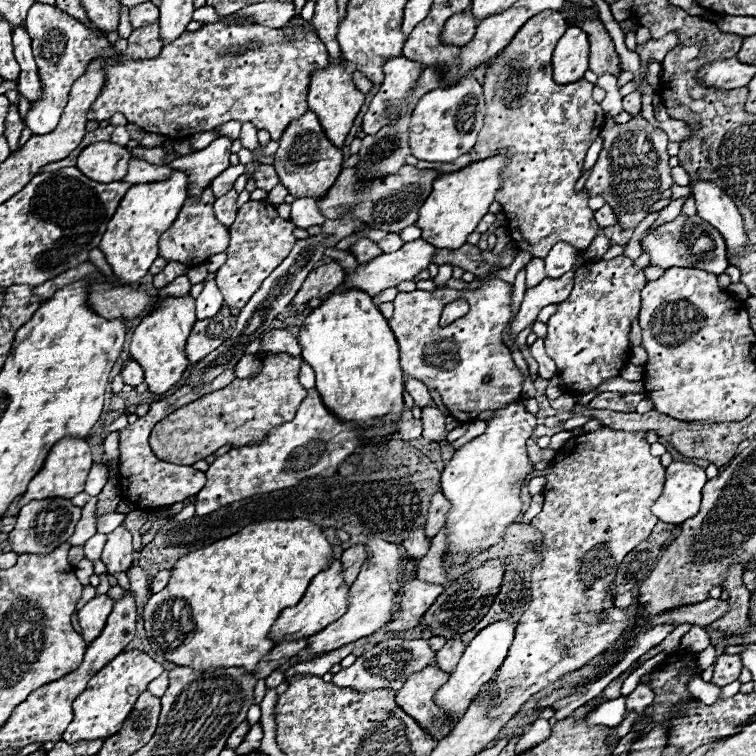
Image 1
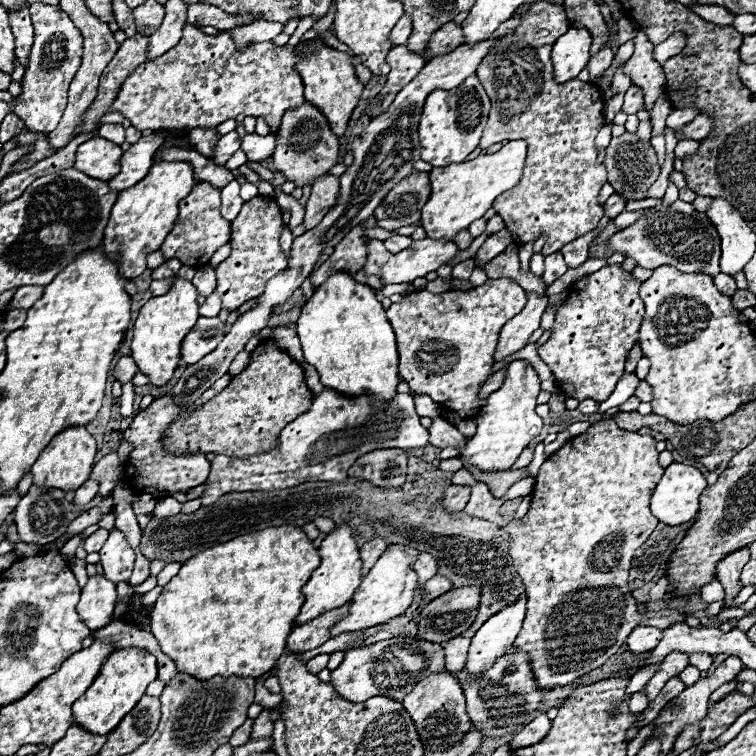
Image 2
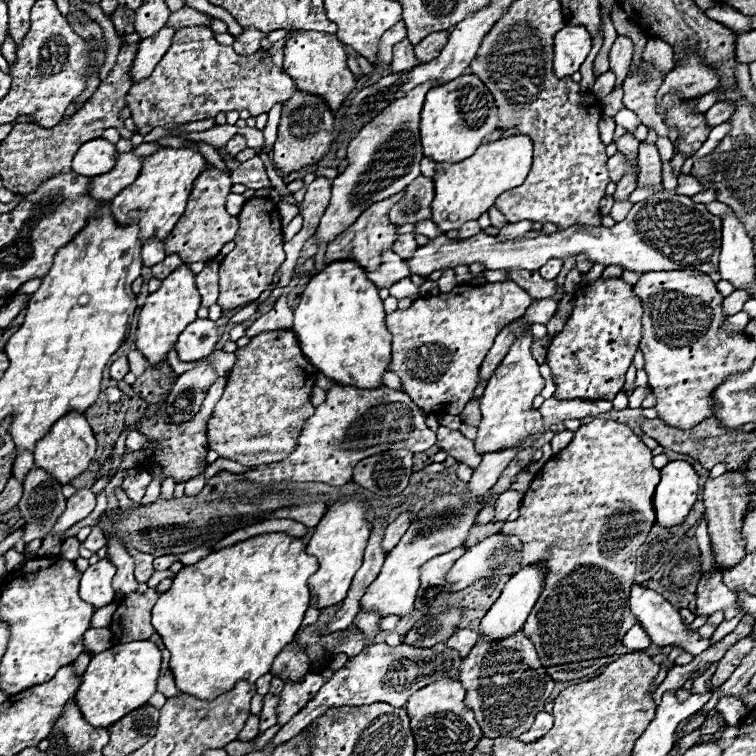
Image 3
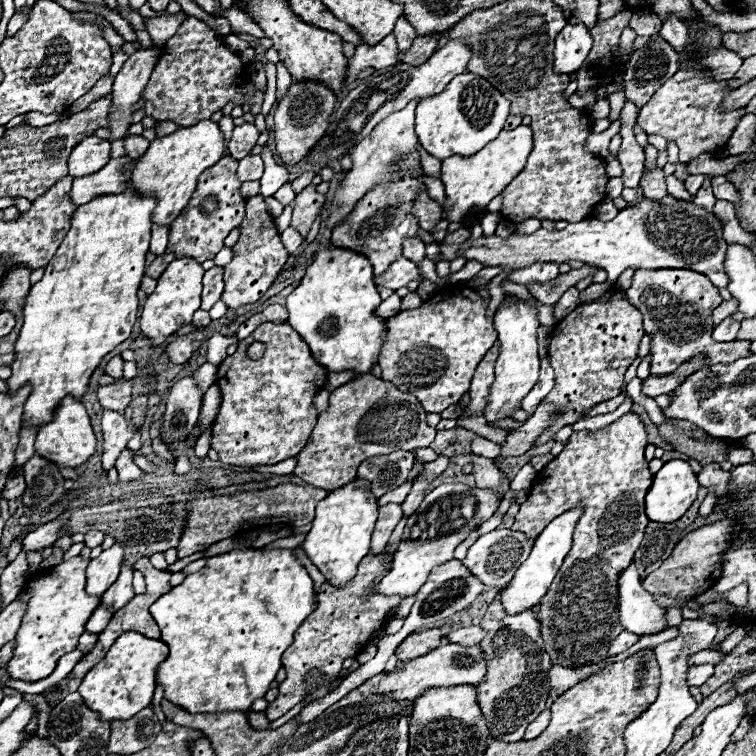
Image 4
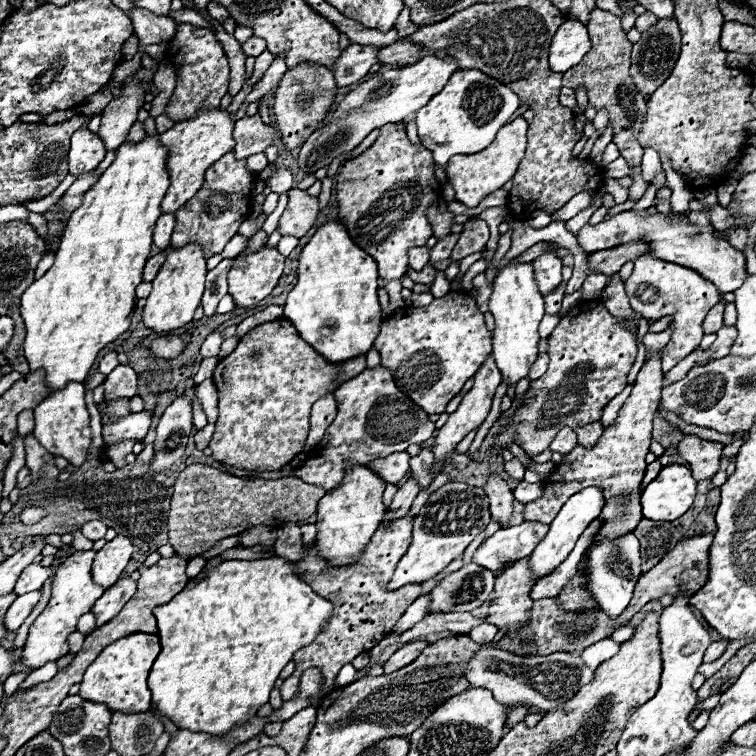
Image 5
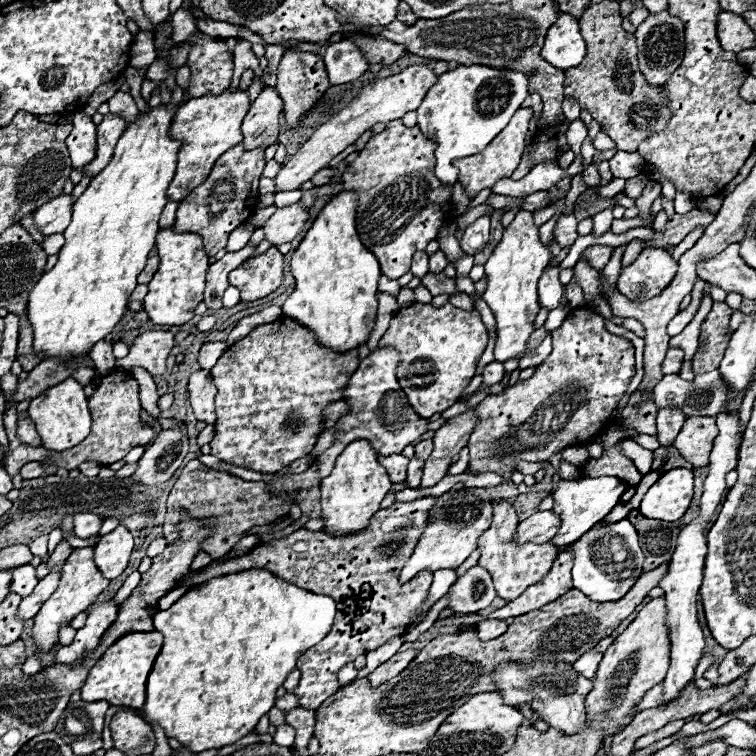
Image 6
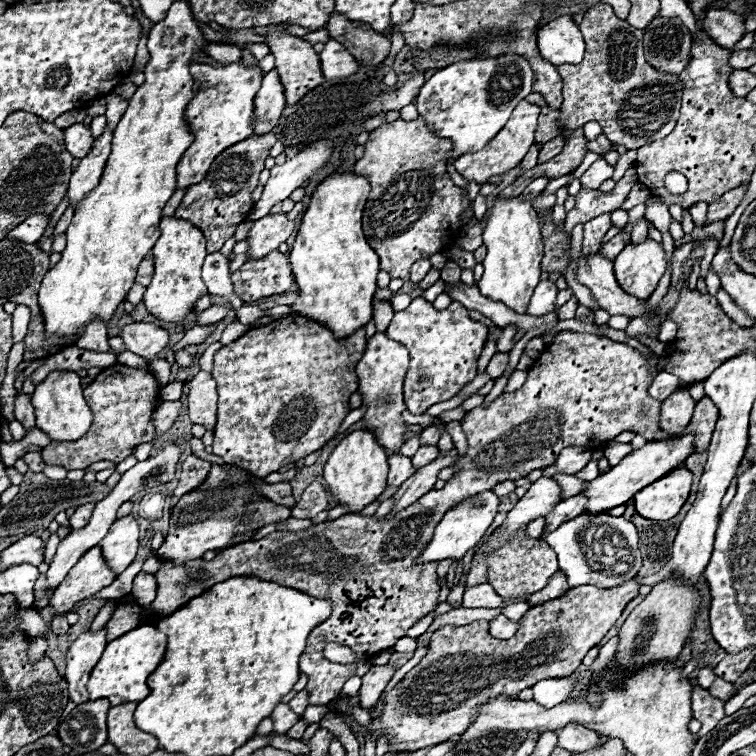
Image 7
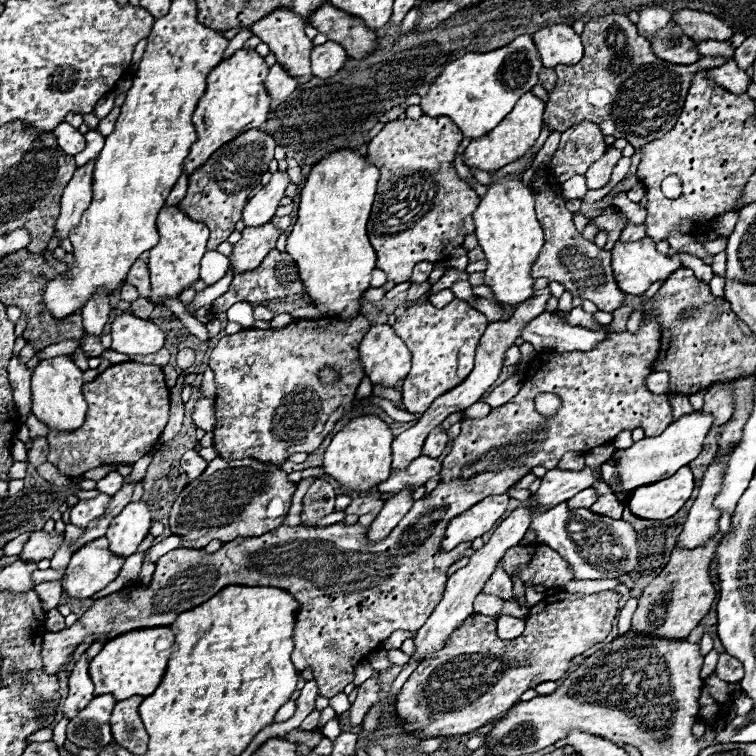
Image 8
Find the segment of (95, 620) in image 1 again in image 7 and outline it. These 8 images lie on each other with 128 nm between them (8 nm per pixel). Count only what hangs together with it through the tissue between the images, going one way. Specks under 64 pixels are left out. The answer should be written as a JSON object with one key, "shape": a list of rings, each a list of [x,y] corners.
{"shape":[[[132,514],[118,518],[108,530],[106,538],[100,542],[108,566],[112,566],[112,570],[116,572],[124,572],[136,558],[138,540],[140,540],[140,528],[136,518]]]}

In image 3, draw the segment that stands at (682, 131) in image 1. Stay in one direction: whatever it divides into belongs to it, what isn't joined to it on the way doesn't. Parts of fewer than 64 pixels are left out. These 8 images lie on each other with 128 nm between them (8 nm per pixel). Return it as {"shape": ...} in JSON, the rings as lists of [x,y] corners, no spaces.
{"shape":[[[722,100],[722,102],[716,102],[708,112],[706,112],[706,118],[708,118],[708,124],[710,126],[718,126],[726,120],[732,118],[736,110],[736,104],[734,102],[728,102],[728,100]]]}

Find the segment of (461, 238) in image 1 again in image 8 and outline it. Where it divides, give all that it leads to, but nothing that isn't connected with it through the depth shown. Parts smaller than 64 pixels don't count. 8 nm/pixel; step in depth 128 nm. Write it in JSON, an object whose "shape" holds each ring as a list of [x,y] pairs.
{"shape":[[[532,92],[524,94],[516,106],[512,108],[512,112],[488,134],[484,134],[482,138],[476,138],[468,144],[466,152],[464,152],[464,164],[470,168],[478,168],[484,172],[492,172],[498,170],[514,160],[518,160],[528,148],[534,146],[536,138],[540,136],[540,128],[542,128],[542,114],[544,114],[544,102],[540,98],[536,98]]]}

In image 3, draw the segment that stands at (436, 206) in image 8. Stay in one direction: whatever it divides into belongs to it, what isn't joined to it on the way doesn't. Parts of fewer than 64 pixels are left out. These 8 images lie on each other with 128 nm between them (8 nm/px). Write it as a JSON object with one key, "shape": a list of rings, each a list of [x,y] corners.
{"shape":[[[404,190],[398,192],[398,194],[394,194],[394,196],[390,196],[390,198],[384,198],[384,200],[376,202],[376,204],[372,204],[370,208],[366,208],[366,210],[356,218],[356,222],[354,222],[348,230],[344,230],[344,232],[338,234],[332,242],[328,242],[326,262],[334,262],[334,260],[356,260],[356,262],[358,262],[362,268],[366,268],[368,272],[378,270],[380,264],[382,264],[382,258],[380,258],[382,252],[384,252],[384,250],[390,250],[392,244],[394,244],[396,238],[398,238],[398,228],[400,228],[400,226],[396,226],[396,224],[392,224],[392,222],[388,220],[388,212],[390,212],[390,208],[392,208],[396,202],[400,202],[400,198],[404,198]]]}

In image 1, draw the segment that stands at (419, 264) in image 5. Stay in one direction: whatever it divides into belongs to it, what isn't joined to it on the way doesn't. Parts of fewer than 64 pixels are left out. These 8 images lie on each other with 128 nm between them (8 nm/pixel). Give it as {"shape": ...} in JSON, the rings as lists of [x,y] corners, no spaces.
{"shape":[[[388,234],[386,238],[380,240],[380,248],[384,252],[396,252],[400,250],[400,246],[404,246],[404,240],[400,238],[400,234]]]}

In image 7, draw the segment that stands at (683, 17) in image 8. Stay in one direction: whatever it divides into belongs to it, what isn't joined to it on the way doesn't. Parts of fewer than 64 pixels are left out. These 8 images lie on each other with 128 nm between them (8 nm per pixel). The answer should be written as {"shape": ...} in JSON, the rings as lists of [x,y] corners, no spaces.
{"shape":[[[708,10],[702,18],[702,30],[722,48],[732,48],[744,36],[744,20],[726,10]]]}

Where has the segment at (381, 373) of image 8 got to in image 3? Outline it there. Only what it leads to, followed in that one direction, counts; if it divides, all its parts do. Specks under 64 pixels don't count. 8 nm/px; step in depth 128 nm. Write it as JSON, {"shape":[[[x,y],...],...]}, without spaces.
{"shape":[[[332,386],[326,394],[326,400],[316,406],[316,412],[312,418],[302,428],[302,434],[298,438],[296,450],[284,460],[284,462],[272,462],[272,464],[260,464],[246,472],[244,476],[252,482],[282,482],[282,480],[292,480],[292,482],[324,482],[330,486],[342,486],[352,480],[352,472],[356,462],[362,458],[368,458],[372,454],[384,452],[384,450],[396,450],[396,446],[404,446],[406,450],[412,452],[424,452],[430,446],[436,444],[436,434],[426,426],[424,422],[424,412],[408,398],[408,394],[400,390],[392,390],[386,386],[378,388],[354,388],[354,386]]]}

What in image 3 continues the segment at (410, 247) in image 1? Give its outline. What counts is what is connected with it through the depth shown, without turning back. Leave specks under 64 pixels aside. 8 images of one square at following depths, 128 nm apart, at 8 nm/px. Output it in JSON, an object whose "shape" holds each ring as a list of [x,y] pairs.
{"shape":[[[666,192],[664,200],[646,200],[634,204],[628,216],[622,222],[616,222],[612,228],[568,226],[564,230],[556,230],[550,236],[542,230],[530,230],[524,236],[506,242],[500,242],[498,236],[488,236],[486,232],[480,232],[468,240],[450,240],[446,236],[438,236],[426,246],[420,246],[420,250],[416,250],[406,262],[412,274],[428,278],[440,268],[454,268],[460,264],[468,266],[472,262],[484,264],[486,270],[538,270],[552,258],[566,260],[582,254],[594,264],[614,264],[632,272],[698,270],[708,274],[714,282],[720,282],[720,238],[722,222],[718,216],[712,216],[704,204],[692,202],[688,196]]]}

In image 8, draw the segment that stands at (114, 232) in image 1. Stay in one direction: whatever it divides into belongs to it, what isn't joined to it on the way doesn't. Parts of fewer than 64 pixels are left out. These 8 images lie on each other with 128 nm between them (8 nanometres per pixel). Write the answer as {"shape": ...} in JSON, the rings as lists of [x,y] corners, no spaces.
{"shape":[[[238,50],[234,56],[222,60],[210,74],[208,74],[208,88],[206,94],[200,98],[200,106],[194,112],[194,126],[198,140],[192,144],[192,150],[184,162],[184,172],[190,174],[196,166],[202,166],[208,156],[220,148],[224,142],[240,136],[250,128],[260,128],[270,110],[270,96],[264,86],[270,68],[266,66],[264,58],[254,50]]]}

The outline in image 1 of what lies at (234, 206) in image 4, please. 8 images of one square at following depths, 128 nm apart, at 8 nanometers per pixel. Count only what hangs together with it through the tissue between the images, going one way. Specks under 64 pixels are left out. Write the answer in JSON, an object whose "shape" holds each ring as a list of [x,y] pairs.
{"shape":[[[204,188],[200,198],[188,198],[176,218],[176,222],[170,226],[170,230],[166,230],[160,236],[160,256],[166,262],[182,262],[190,268],[204,264],[210,256],[220,254],[228,248],[228,228],[224,224],[220,224],[214,216],[214,194],[210,188]]]}

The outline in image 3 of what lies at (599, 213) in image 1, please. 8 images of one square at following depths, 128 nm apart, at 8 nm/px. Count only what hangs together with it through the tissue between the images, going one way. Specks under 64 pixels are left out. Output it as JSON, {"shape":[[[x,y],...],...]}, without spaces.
{"shape":[[[626,174],[626,176],[618,182],[618,188],[616,188],[614,198],[616,198],[616,200],[626,200],[634,188],[636,188],[636,176],[634,176],[634,174]]]}

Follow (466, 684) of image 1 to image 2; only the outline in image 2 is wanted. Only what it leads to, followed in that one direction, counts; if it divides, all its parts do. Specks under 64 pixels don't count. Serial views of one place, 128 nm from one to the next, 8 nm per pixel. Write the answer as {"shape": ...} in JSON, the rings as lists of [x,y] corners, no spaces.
{"shape":[[[522,594],[518,600],[514,600],[500,612],[492,614],[472,638],[466,670],[474,676],[484,674],[484,670],[494,662],[494,658],[508,652],[520,632],[524,616],[526,594]]]}

